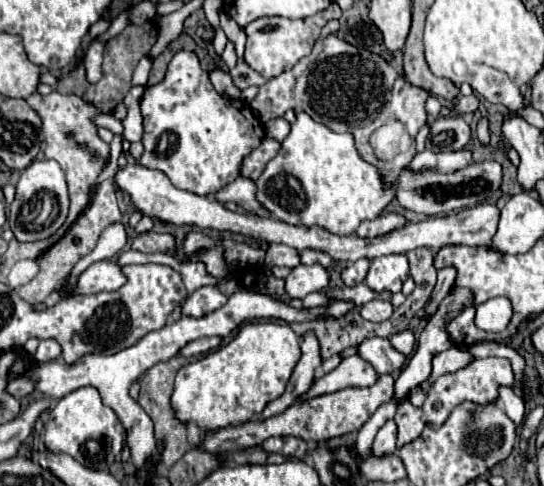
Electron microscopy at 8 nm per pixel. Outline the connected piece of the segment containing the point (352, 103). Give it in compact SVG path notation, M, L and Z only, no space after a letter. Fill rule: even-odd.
M327 35L325 39L317 39L313 51L303 57L293 69L269 79L263 87L259 87L259 95L251 101L251 109L261 123L283 117L287 109L305 111L315 121L331 127L337 133L353 133L359 155L379 167L375 155L371 155L371 143L367 143L371 131L375 131L375 127L387 119L403 119L403 123L407 123L407 131L411 131L411 135L417 135L417 131L427 123L427 97L429 93L425 89L407 83L379 55L357 49L337 35ZM387 107L391 109L389 113L385 113Z

